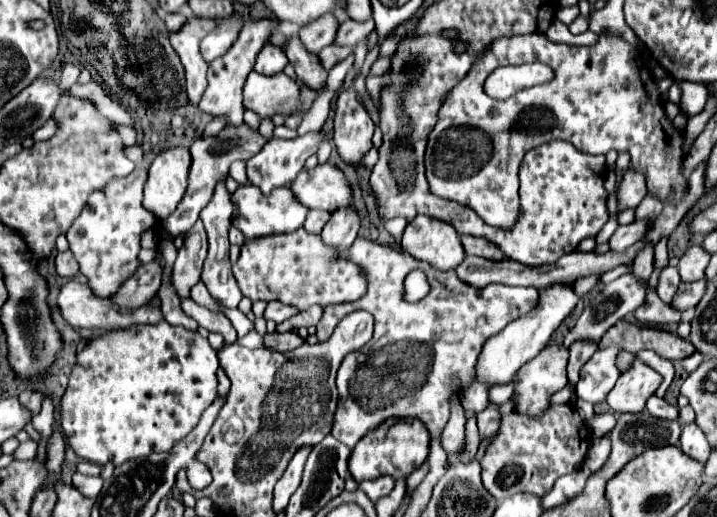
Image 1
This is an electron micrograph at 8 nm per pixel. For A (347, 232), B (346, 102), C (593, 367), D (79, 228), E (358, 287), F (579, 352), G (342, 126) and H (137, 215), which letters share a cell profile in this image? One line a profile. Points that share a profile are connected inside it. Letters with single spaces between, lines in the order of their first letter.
A
B G
C
D H
E
F

